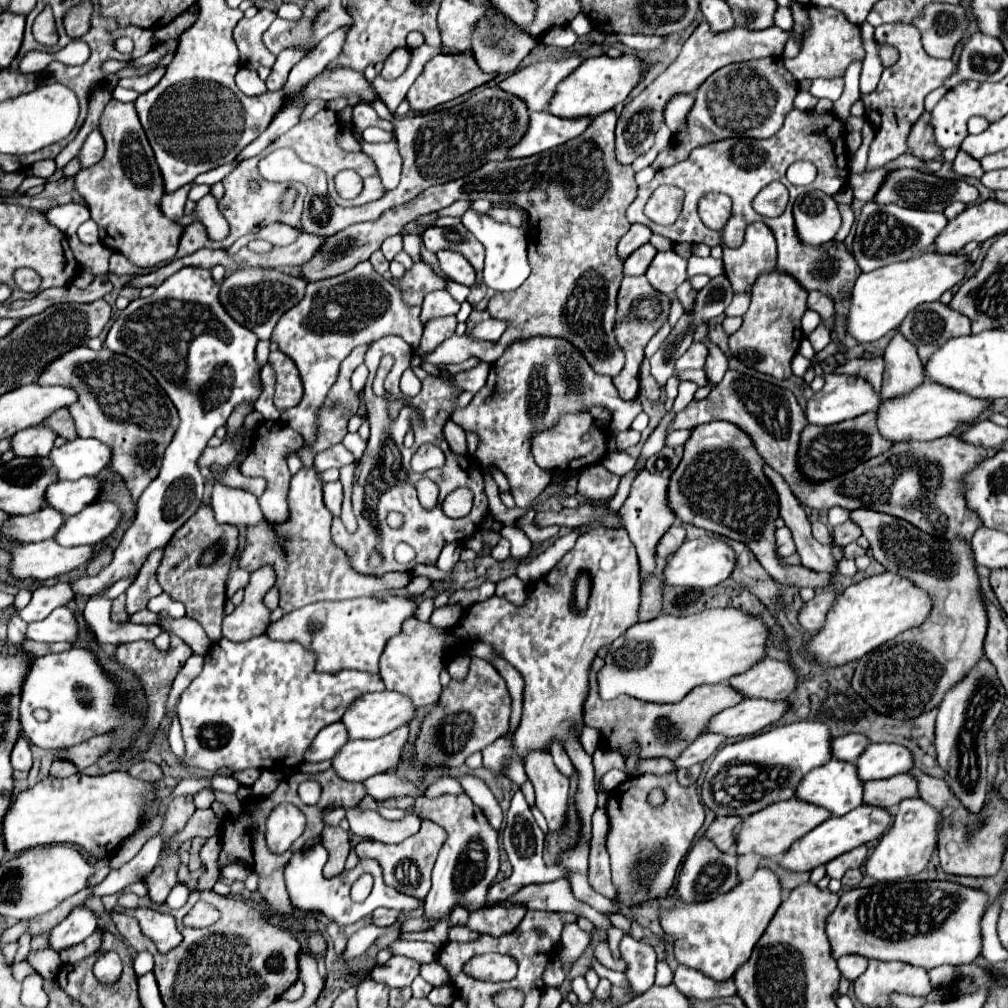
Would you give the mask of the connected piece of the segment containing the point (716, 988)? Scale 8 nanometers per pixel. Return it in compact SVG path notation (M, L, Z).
M683 965L677 967L673 983L685 997L697 999L697 1001L709 1001L709 999L717 999L717 997L735 995L733 979L717 983L713 979L707 979L703 973L683 967Z

